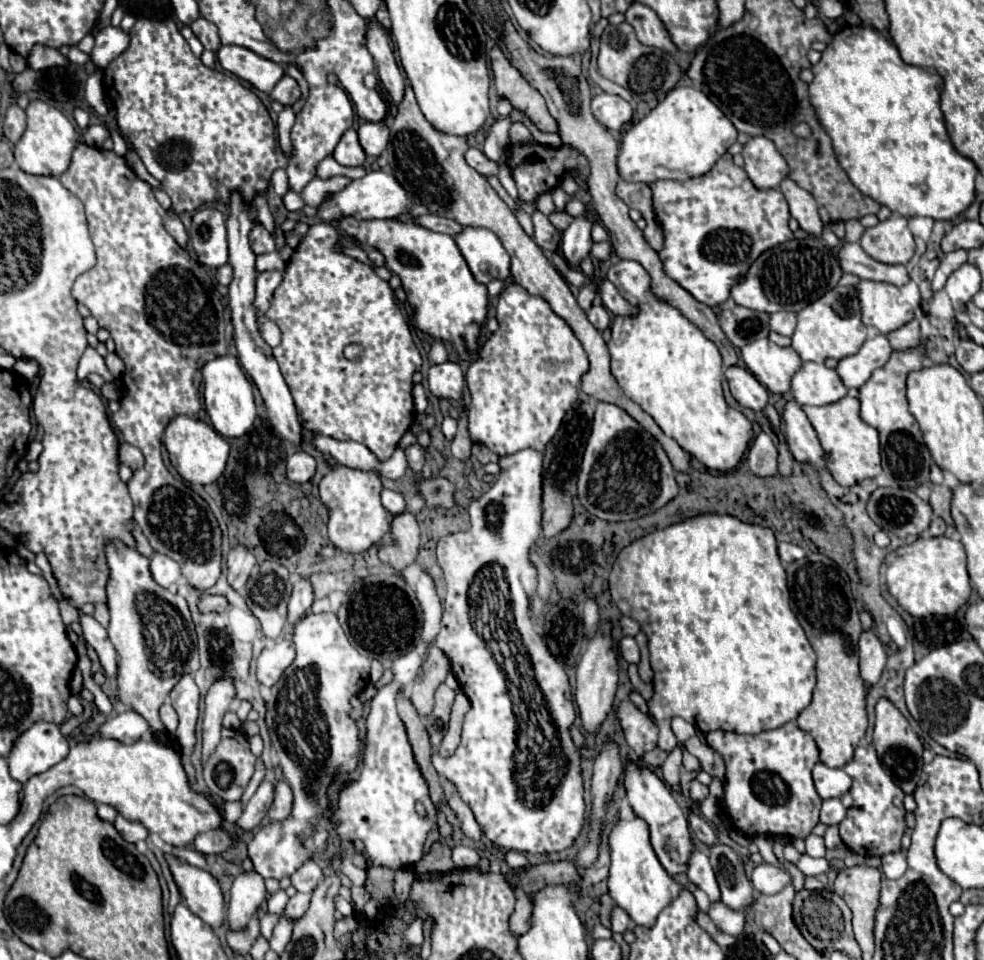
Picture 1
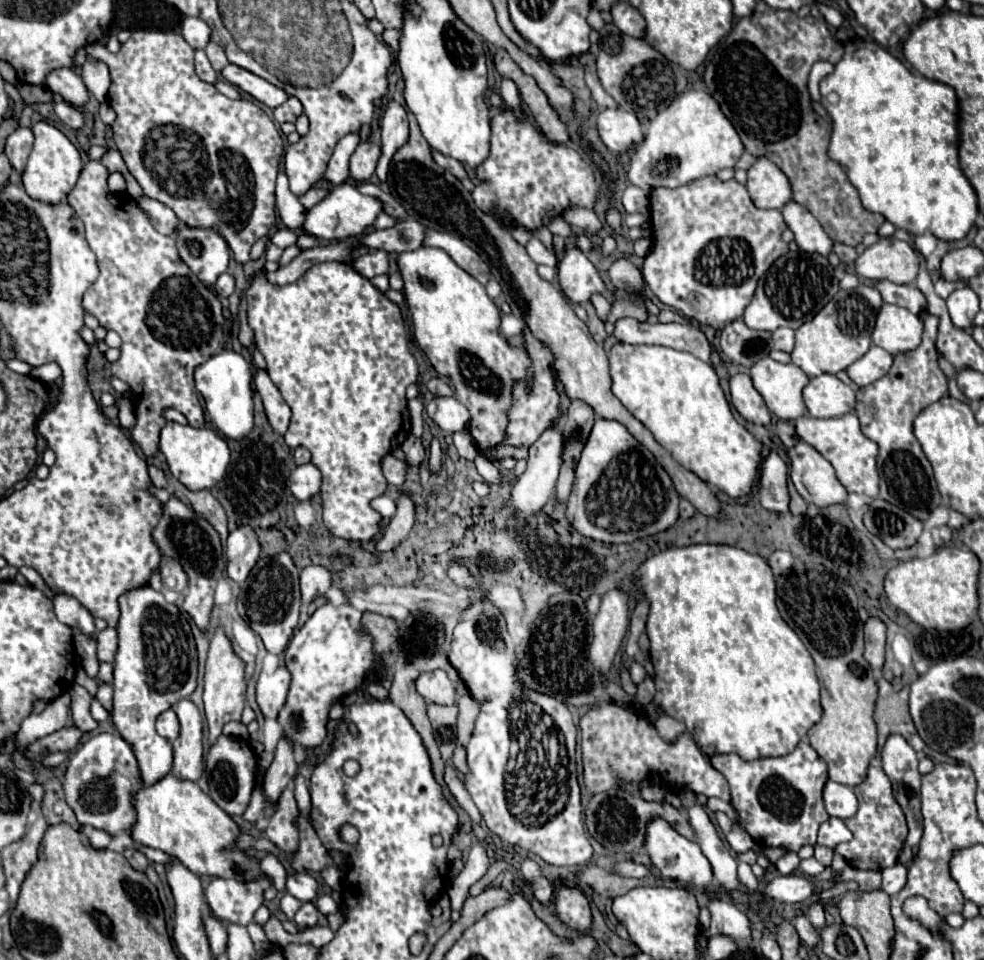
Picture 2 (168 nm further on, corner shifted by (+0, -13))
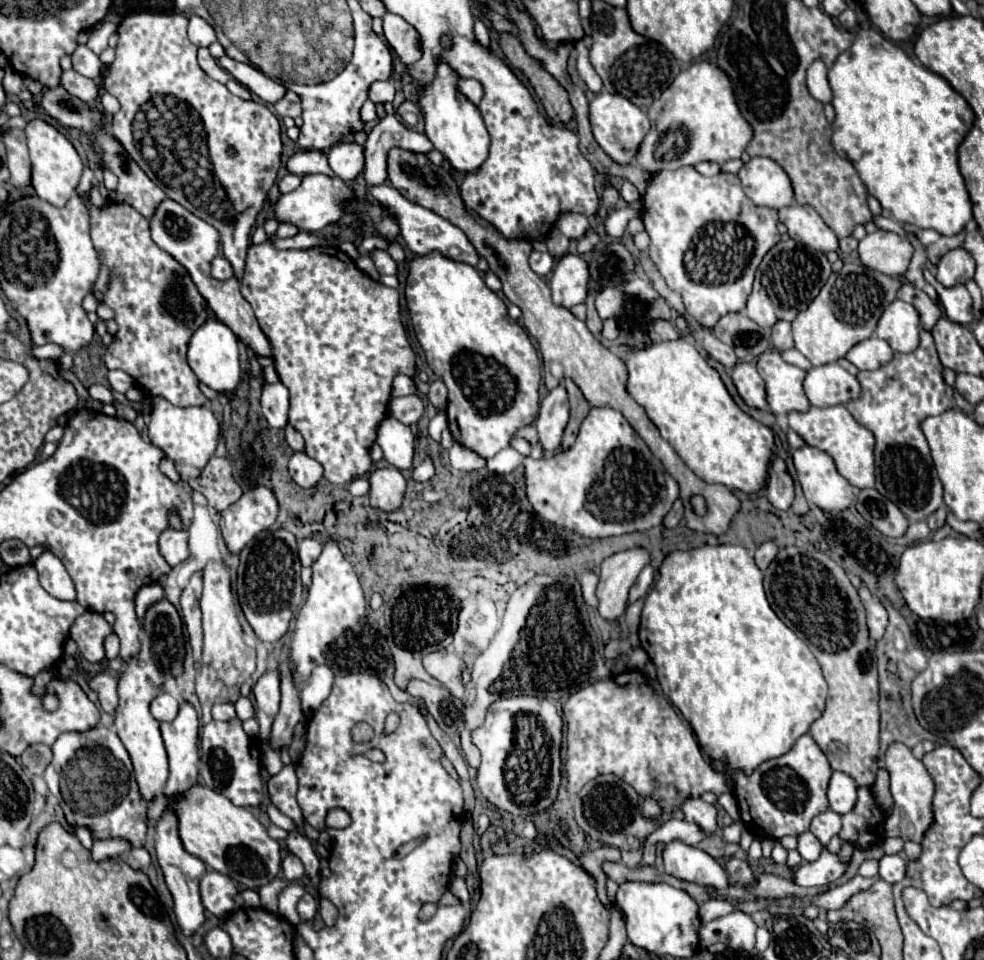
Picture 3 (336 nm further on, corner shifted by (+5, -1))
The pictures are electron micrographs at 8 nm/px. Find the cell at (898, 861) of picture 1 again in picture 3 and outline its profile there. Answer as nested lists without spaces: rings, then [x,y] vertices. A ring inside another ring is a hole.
[[[885,855],[879,861],[879,877],[887,883],[897,883],[905,877],[905,867],[907,861],[901,855]]]

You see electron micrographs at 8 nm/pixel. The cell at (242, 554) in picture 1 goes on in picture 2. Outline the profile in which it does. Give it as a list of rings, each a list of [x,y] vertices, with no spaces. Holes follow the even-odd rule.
[[[240,525],[230,531],[226,539],[226,559],[228,559],[228,575],[236,583],[242,583],[250,569],[256,565],[260,557],[260,541],[256,531],[250,525]]]

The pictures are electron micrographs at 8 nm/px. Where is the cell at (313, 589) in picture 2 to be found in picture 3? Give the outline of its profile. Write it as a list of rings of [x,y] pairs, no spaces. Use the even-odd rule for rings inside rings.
[[[303,539],[299,545],[299,559],[303,567],[311,567],[313,561],[321,555],[321,543],[315,539]]]

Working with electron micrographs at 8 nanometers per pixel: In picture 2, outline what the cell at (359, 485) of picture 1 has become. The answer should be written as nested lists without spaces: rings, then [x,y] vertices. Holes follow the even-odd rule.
[[[318,263],[318,265],[312,265],[298,281],[294,283],[288,283],[288,285],[272,285],[268,279],[266,279],[266,273],[262,275],[256,275],[254,281],[250,283],[248,291],[246,291],[246,301],[248,301],[248,323],[254,331],[254,339],[256,339],[256,347],[262,351],[268,367],[268,375],[270,379],[274,381],[274,385],[280,389],[284,401],[290,405],[292,409],[292,421],[290,421],[290,427],[284,435],[284,441],[290,449],[296,449],[296,447],[306,447],[310,453],[312,453],[312,463],[322,471],[322,507],[324,507],[324,525],[330,529],[332,535],[336,537],[344,537],[344,539],[350,539],[350,541],[358,541],[358,543],[364,543],[364,541],[370,541],[378,535],[378,529],[382,527],[382,517],[370,507],[370,501],[378,495],[382,495],[386,491],[386,479],[382,475],[382,469],[380,469],[380,461],[384,455],[388,455],[392,449],[396,449],[398,445],[404,443],[404,439],[408,437],[410,433],[410,427],[406,427],[406,423],[402,423],[406,417],[408,417],[408,411],[406,411],[406,387],[416,383],[418,381],[418,363],[416,359],[412,357],[410,349],[408,349],[408,337],[406,337],[406,327],[404,327],[404,319],[402,319],[402,313],[400,313],[400,307],[396,303],[392,303],[382,291],[378,291],[366,277],[362,277],[358,271],[354,271],[352,265],[348,263]]]

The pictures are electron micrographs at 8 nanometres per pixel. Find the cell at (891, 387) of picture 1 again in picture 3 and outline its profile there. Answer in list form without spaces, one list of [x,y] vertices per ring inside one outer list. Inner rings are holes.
[[[921,329],[921,341],[915,351],[895,353],[893,359],[881,369],[859,371],[857,379],[861,383],[861,395],[849,401],[847,409],[859,425],[867,427],[875,435],[875,475],[877,475],[875,489],[881,495],[889,497],[889,501],[893,501],[911,521],[921,521],[929,517],[933,511],[937,511],[939,505],[943,503],[943,485],[933,467],[929,445],[925,441],[923,431],[919,429],[919,423],[929,415],[939,415],[953,407],[951,389],[943,379],[943,365],[937,357],[937,349],[933,345],[931,333]]]

